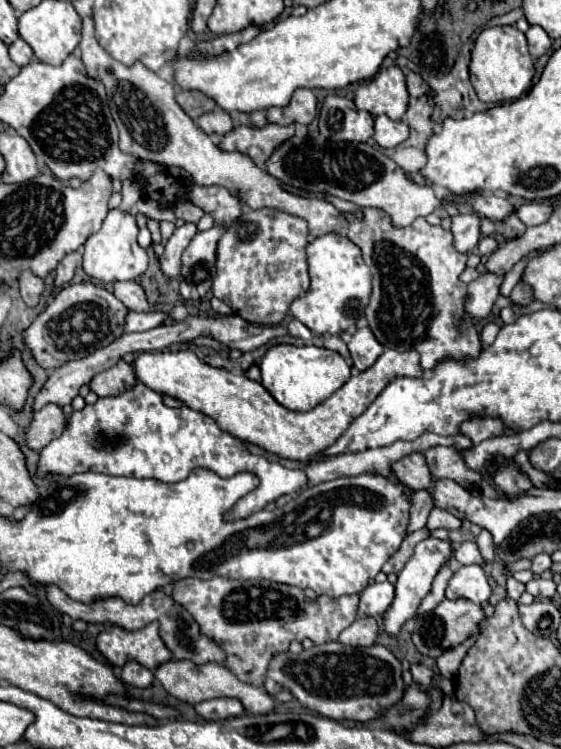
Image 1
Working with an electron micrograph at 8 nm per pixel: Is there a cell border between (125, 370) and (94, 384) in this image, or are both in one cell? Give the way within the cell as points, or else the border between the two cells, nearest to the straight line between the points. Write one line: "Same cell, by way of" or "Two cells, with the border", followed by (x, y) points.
Same cell, by way of (109, 374)

